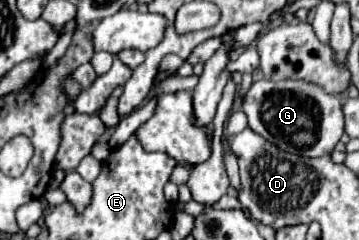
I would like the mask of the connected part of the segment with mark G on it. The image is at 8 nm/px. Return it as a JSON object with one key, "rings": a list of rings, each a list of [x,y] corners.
{"rings":[[[267,80],[251,84],[243,98],[243,112],[249,118],[249,128],[275,144],[277,148],[297,156],[323,156],[331,152],[343,134],[341,98],[323,90],[323,86],[307,80]]]}

